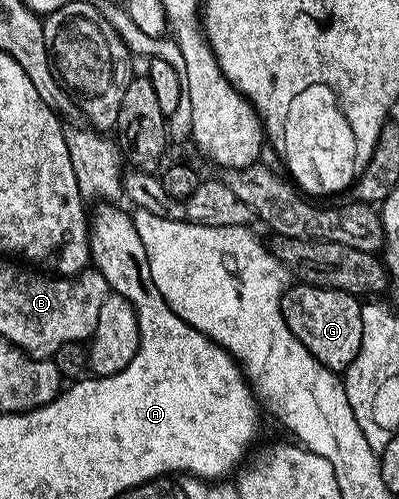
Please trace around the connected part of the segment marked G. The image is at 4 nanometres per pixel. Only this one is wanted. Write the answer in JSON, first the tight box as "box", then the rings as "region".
{"box":[280,285,362,372],"region":[[[289,285],[280,301],[280,311],[294,336],[326,368],[337,372],[348,369],[362,348],[361,299],[341,290],[321,286]]]}

